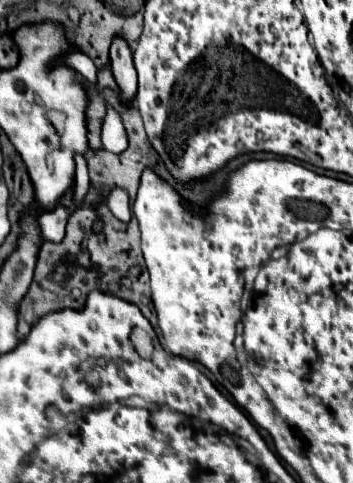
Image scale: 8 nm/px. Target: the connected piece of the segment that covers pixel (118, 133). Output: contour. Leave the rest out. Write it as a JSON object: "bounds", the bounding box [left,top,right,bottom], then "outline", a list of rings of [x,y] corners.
{"bounds":[101,108,127,154],"outline":[[[107,108],[103,128],[101,128],[101,144],[105,150],[113,154],[121,154],[127,148],[127,132],[121,122],[119,112],[113,112],[113,108]]]}

